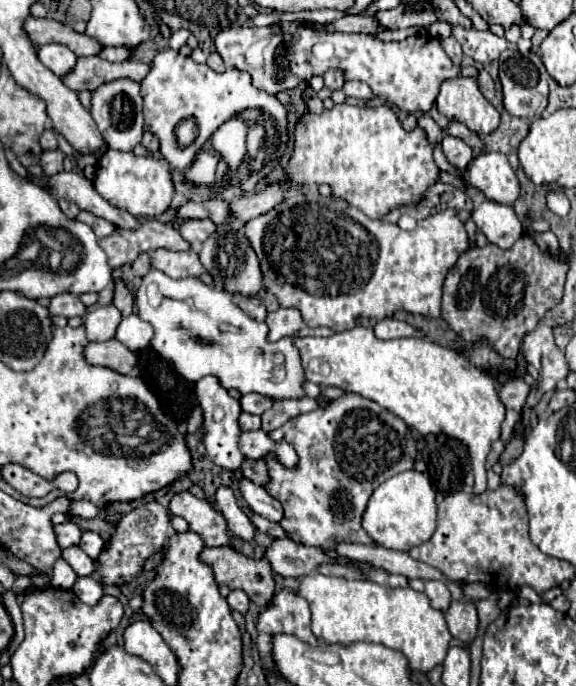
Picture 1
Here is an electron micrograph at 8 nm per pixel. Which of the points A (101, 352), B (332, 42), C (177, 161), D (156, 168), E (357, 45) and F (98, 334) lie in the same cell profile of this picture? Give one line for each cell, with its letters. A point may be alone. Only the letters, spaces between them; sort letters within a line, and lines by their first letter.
A
B E
C
D
F

